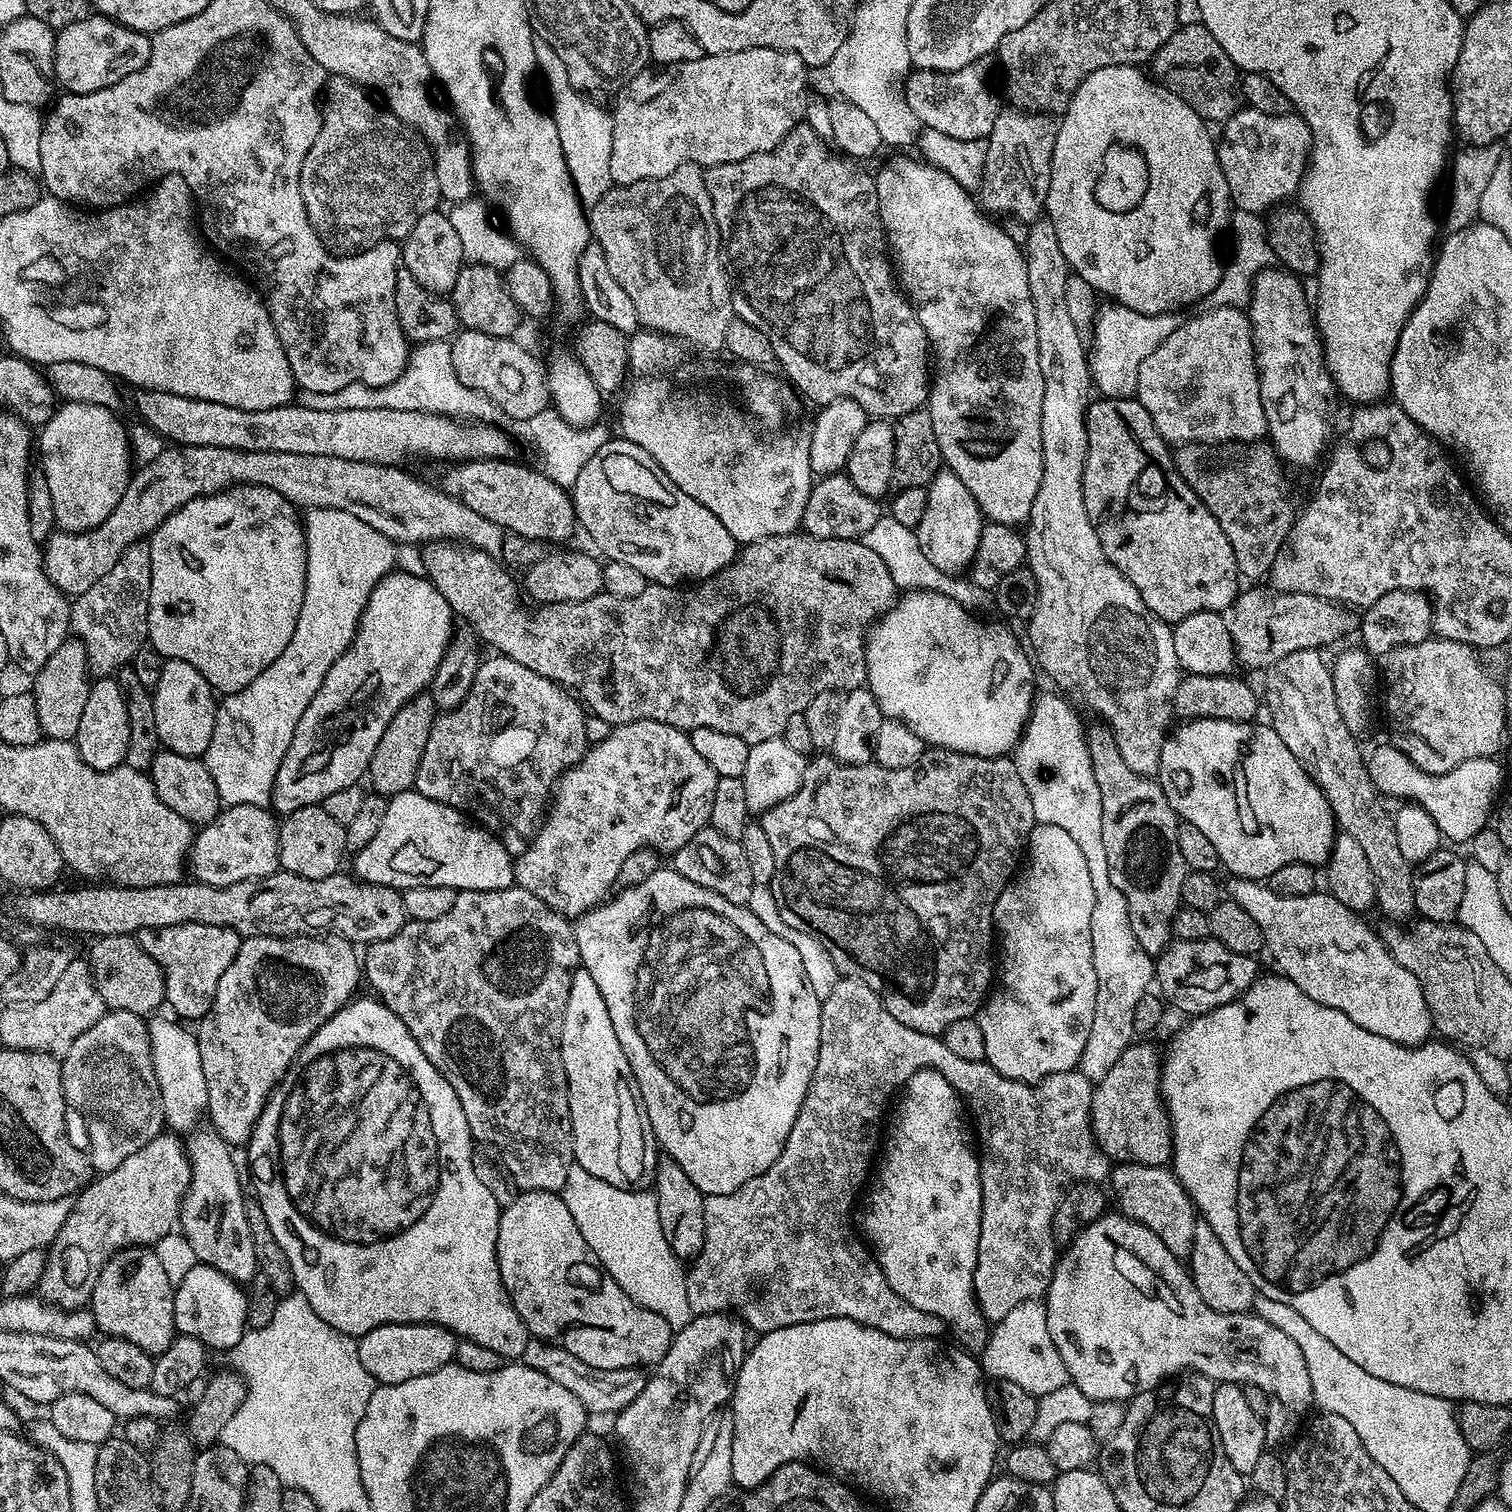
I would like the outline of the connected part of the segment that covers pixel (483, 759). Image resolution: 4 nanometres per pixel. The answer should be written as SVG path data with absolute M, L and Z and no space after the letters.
M496 654L493 657L493 660L485 659L481 663L474 678L474 686L470 686L470 694L466 694L464 701L457 708L449 708L443 714L437 715L434 726L430 730L430 738L426 738L426 750L422 750L422 762L418 762L414 788L426 798L434 798L446 806L457 808L459 812L467 814L475 823L487 828L493 836L496 836L502 846L515 858L528 849L528 843L536 835L536 830L546 815L546 809L549 807L560 777L565 770L579 764L580 759L590 747L586 738L586 708L569 689L561 688L553 680L542 678L542 674L534 674L534 670L526 670L526 666L521 666L508 656Z

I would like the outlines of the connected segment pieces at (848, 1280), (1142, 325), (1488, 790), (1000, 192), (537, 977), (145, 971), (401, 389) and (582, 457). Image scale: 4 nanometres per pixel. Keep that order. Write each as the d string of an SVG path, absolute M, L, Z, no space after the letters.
M840 978L837 979L834 990L830 990L830 994L820 1005L818 1066L814 1066L814 1078L810 1078L806 1098L798 1110L798 1118L794 1118L794 1126L790 1130L790 1138L786 1138L786 1146L782 1146L782 1154L778 1154L776 1161L763 1174L750 1178L750 1182L746 1182L746 1186L738 1186L738 1190L734 1190L730 1194L718 1194L717 1196L705 1196L704 1198L704 1213L706 1214L704 1245L700 1255L691 1261L686 1272L688 1277L686 1298L690 1302L695 1315L709 1316L711 1312L733 1312L739 1319L744 1321L751 1331L753 1328L756 1334L782 1330L782 1326L798 1326L802 1322L814 1322L826 1318L850 1318L854 1322L865 1324L874 1330L880 1330L882 1334L888 1334L903 1340L926 1340L940 1338L945 1335L946 1325L943 1320L939 1320L934 1314L926 1314L922 1310L910 1306L890 1287L882 1274L879 1262L872 1255L869 1245L854 1231L854 1205L857 1203L858 1193L865 1187L866 1181L874 1168L874 1157L877 1155L878 1141L882 1136L880 1119L884 1116L884 1107L887 1106L888 1099L892 1095L895 1097L903 1089L914 1073L925 1070L941 1072L946 1078L946 1082L950 1082L950 1086L954 1086L961 1097L966 1098L967 1111L969 1108L972 1111L973 1118L976 1119L976 1136L980 1139L978 1159L980 1161L980 1185L982 1186L982 1222L978 1234L976 1270L977 1273L982 1274L983 1299L984 1296L988 1299L986 1302L983 1301L982 1304L985 1317L1001 1320L1006 1318L1008 1313L1008 1308L1004 1306L1022 1306L1022 1302L1039 1300L1047 1293L1048 1283L1052 1277L1052 1271L1056 1269L1058 1259L1058 1245L1052 1238L1052 1219L1058 1202L1064 1197L1064 1191L1071 1184L1087 1182L1103 1185L1110 1176L1109 1158L1096 1145L1096 1140L1092 1136L1090 1106L1092 1105L1093 1081L1084 1077L1079 1070L1073 1070L1050 1074L1044 1080L1037 1080L1035 1084L1023 1084L1020 1080L1011 1080L1002 1074L998 1074L987 1062L966 1062L966 1058L957 1058L951 1050L946 1050L944 1041L940 1036L922 1034L918 1030L910 1030L910 1026L902 1026L902 1022L898 1022L898 1018L894 1018L894 1014L890 1014L890 1010L886 1010L886 1006L880 1001L878 994L874 994L874 990L870 990L870 986L866 986L860 980Z
M1104 302L1099 305L1094 321L1096 328L1096 345L1090 348L1090 367L1092 382L1099 395L1114 400L1127 400L1135 397L1138 386L1138 366L1178 330L1181 317L1174 312L1166 314L1138 314L1115 302Z
M1385 746L1374 749L1372 756L1370 752L1366 767L1374 786L1385 797L1397 796L1397 801L1420 804L1422 810L1426 810L1426 814L1434 818L1445 841L1453 840L1448 841L1453 845L1467 845L1476 834L1489 827L1490 817L1493 815L1492 803L1504 784L1504 772L1500 769L1500 762L1496 758L1470 758L1462 762L1462 766L1446 774L1430 774L1414 766L1414 762L1410 762L1410 758L1402 754L1402 750Z
M1008 106L1000 111L994 122L994 130L990 130L984 144L984 165L978 185L978 204L985 213L996 218L1011 218L1021 222L1035 222L1045 215L1044 203L1050 190L1057 127L1057 121L1042 112L1026 112L1015 106Z
M513 886L506 889L494 889L489 892L470 890L457 891L456 901L450 914L442 914L442 918L434 918L434 922L418 922L409 920L394 938L375 940L367 945L362 956L362 976L373 988L380 1003L386 1005L410 1030L410 1034L422 1046L422 1054L430 1058L430 1062L454 1086L454 1094L458 1094L458 1102L462 1102L462 1110L466 1114L466 1122L470 1126L473 1137L485 1144L493 1144L500 1149L504 1165L512 1176L517 1189L526 1192L563 1193L566 1186L566 1174L573 1164L572 1131L570 1130L570 1102L568 1101L568 1079L560 1057L560 1039L562 1038L562 1018L566 1014L566 998L570 994L572 974L581 967L576 941L575 927L569 917L558 914L542 898L534 898L530 890Z
M110 934L98 936L91 941L92 949L86 953L92 981L96 984L98 994L102 994L105 1009L113 1012L129 1012L147 1017L148 1012L155 1010L159 1004L165 1003L166 982L164 971L142 950L136 936L126 934Z
M446 340L415 345L411 349L408 365L393 384L381 388L351 384L337 392L301 391L298 400L314 410L412 410L436 412L464 422L492 422L498 416L498 409L492 405L490 398L460 381L454 370L452 345Z
M549 406L546 410L542 410L542 414L534 414L534 418L529 420L521 420L515 425L515 435L525 440L528 444L536 447L536 452L540 455L539 467L544 475L553 480L558 486L571 489L574 481L578 478L578 474L582 472L582 466L586 466L586 462L590 462L590 458L594 458L594 454L598 454L598 450L610 438L610 432L601 426L584 426L580 427L567 422L560 417L559 412L555 408Z

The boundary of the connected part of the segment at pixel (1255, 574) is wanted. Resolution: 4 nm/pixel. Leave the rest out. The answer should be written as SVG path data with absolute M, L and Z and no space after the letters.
M1229 442L1226 444L1181 444L1175 449L1174 459L1178 474L1198 494L1198 498L1214 514L1218 526L1222 526L1222 534L1230 542L1230 550L1234 550L1236 571L1248 582L1256 582L1259 576L1267 577L1272 570L1276 556L1288 543L1288 534L1298 515L1298 508L1292 505L1288 497L1288 484L1284 481L1285 469L1276 451L1268 442Z

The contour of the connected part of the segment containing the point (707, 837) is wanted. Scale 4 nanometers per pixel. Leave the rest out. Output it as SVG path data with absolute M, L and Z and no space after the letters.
M705 826L701 832L694 834L694 838L690 838L690 842L686 842L686 846L671 853L670 866L682 874L682 878L690 878L690 882L698 882L698 886L706 890L714 890L714 894L722 894L726 902L747 906L750 894L758 887L754 874L750 874L740 841L726 838L726 834L718 834L718 830L711 826Z

